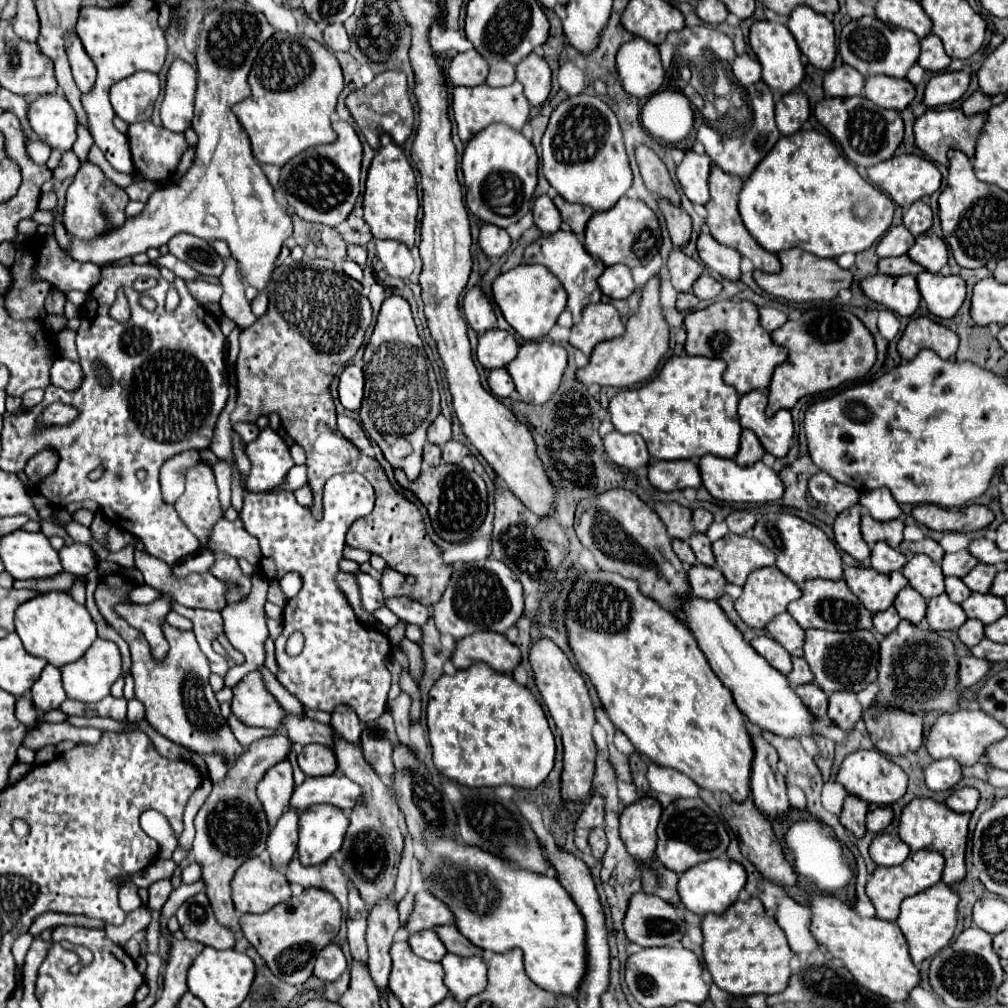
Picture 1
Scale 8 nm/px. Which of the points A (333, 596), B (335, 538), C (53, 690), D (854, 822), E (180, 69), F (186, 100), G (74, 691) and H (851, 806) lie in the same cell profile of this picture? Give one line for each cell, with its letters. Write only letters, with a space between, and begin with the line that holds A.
A B
C
D H
E F
G

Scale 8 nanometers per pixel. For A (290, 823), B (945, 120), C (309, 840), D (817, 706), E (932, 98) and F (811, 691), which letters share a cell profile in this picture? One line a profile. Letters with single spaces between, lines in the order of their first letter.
A
B
C
D F
E

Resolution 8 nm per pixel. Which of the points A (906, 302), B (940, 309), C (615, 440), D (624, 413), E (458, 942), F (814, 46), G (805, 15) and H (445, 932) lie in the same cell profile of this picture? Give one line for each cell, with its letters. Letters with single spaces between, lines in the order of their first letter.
A
B
C
D
E H
F G

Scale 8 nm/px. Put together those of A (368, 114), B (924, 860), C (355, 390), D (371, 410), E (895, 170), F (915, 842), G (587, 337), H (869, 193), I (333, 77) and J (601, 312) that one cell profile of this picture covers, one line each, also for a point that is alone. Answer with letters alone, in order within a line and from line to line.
A
B
C
D
E
F
G J
H
I

